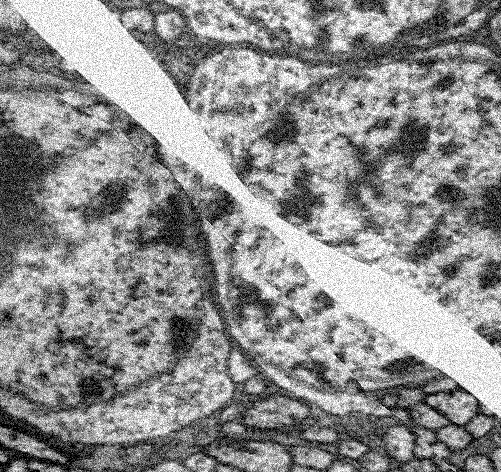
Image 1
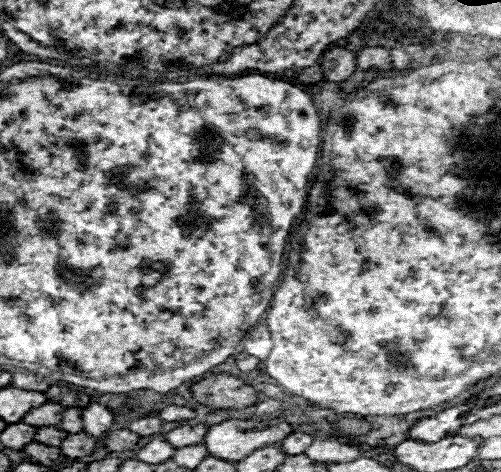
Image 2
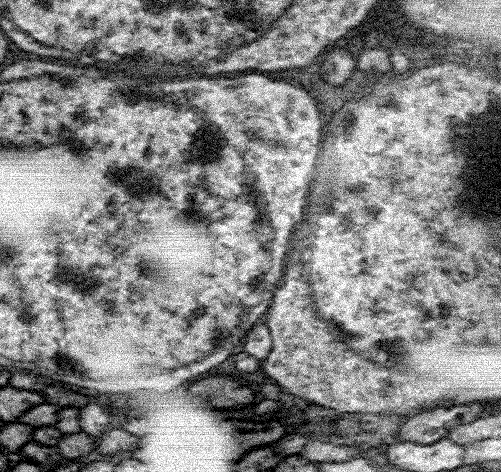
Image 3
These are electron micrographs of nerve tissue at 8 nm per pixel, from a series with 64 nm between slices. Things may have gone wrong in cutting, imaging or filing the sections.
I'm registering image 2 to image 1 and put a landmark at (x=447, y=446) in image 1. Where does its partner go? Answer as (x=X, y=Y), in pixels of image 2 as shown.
(x=28, y=445)

